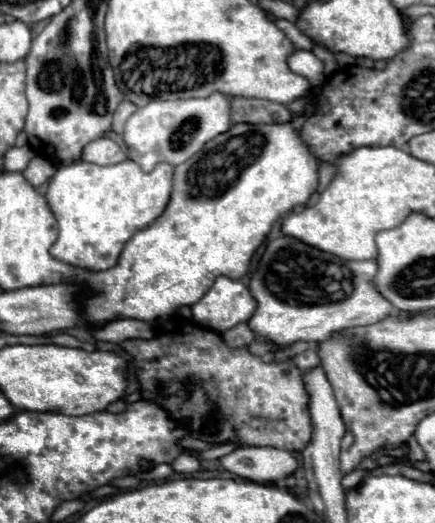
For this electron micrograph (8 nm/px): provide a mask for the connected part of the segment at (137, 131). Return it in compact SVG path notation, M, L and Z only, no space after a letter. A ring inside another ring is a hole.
M214 93L208 97L200 99L178 99L178 101L150 101L146 107L138 109L134 115L124 125L124 141L128 145L128 157L138 163L144 171L152 171L158 163L170 163L170 165L180 165L188 157L192 157L196 151L204 147L210 139L220 135L222 131L228 131L232 123L232 111L230 111L230 95ZM184 121L190 121L194 125L192 139L188 145L182 145L174 149L172 145L172 135L184 125Z

